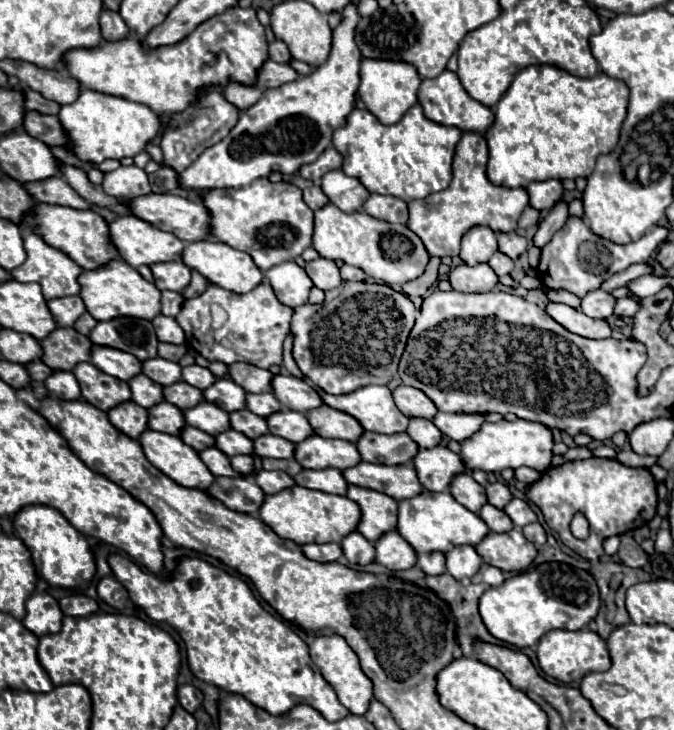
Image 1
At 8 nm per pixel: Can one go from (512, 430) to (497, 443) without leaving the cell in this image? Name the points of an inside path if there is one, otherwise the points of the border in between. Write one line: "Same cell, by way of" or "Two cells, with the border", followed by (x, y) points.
Same cell, by way of (505, 438)

